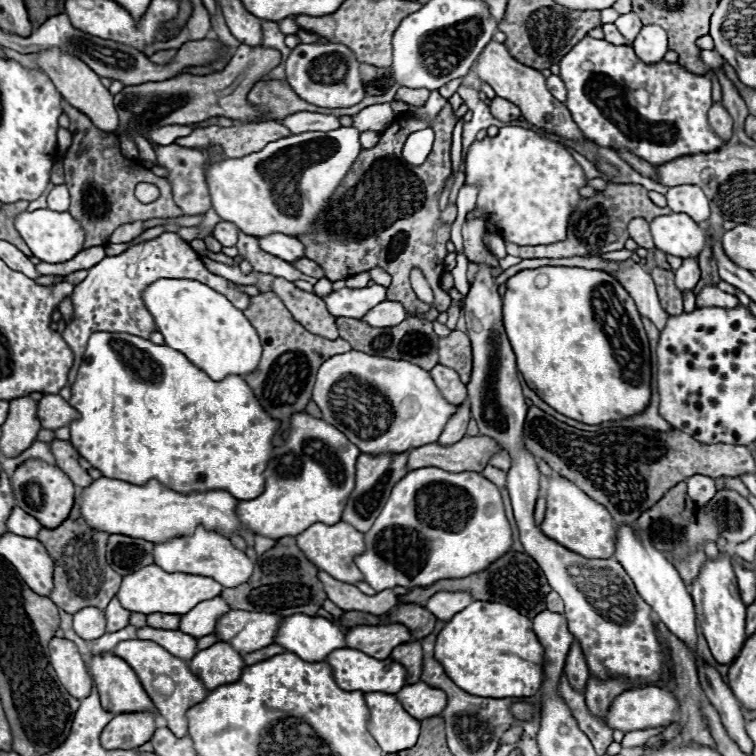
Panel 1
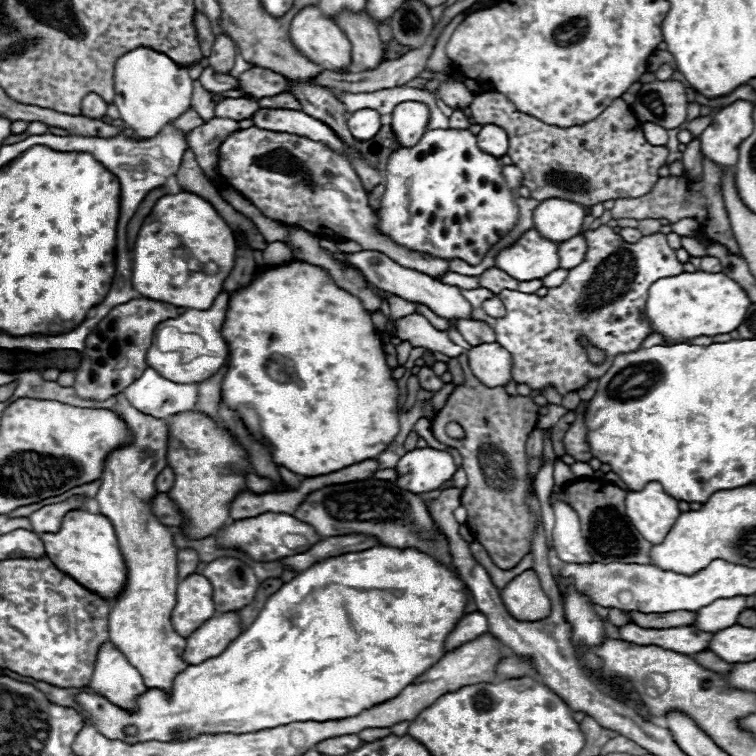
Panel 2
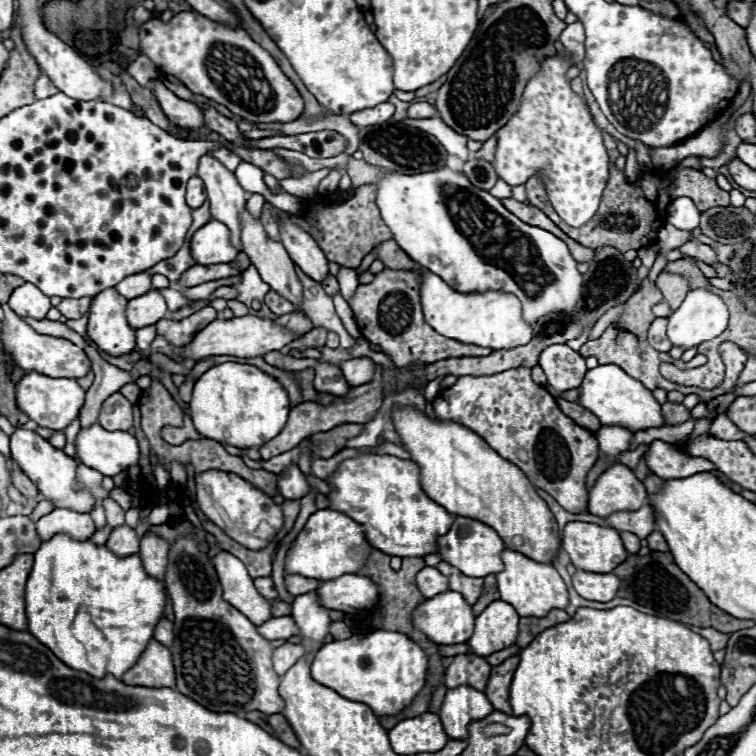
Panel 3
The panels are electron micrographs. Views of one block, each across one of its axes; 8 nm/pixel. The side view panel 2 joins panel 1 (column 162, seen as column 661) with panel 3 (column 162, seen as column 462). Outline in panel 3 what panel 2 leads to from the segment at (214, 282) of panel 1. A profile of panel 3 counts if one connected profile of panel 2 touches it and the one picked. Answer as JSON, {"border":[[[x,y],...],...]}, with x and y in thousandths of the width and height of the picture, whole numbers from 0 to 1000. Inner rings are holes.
{"border":[[[217,381],[217,384],[212,384],[212,389],[217,392],[217,397],[222,402],[222,413],[233,413],[233,410],[238,410],[243,405],[254,405],[257,402],[257,397],[249,397],[243,392],[243,386],[233,384],[233,381]]]}

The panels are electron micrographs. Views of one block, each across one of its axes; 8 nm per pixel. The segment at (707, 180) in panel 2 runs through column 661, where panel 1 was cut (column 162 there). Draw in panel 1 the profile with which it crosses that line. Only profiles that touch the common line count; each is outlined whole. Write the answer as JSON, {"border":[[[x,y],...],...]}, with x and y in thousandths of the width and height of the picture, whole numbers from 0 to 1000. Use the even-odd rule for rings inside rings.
{"border":[[[82,132],[85,148],[93,153],[93,175],[95,175],[95,193],[85,209],[85,228],[87,228],[87,246],[93,254],[93,283],[108,296],[114,304],[114,320],[111,328],[119,325],[140,325],[146,310],[172,294],[183,291],[201,291],[201,288],[235,288],[243,286],[243,280],[230,270],[225,243],[193,225],[180,214],[167,212],[156,198],[156,180],[148,175],[132,175],[124,169],[124,164],[101,143],[95,143],[87,132]],[[159,204],[159,206],[156,206]],[[183,241],[198,241],[209,246],[212,259],[209,265],[198,270],[188,270],[177,259],[177,249]]]}

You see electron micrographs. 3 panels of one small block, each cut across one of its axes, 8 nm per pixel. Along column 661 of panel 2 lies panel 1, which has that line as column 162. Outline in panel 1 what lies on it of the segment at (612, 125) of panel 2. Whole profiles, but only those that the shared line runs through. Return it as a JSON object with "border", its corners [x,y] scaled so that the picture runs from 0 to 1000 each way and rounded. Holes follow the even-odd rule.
{"border":[[[222,190],[222,193],[206,193],[206,220],[214,220],[222,225],[220,238],[225,241],[228,249],[228,259],[233,265],[233,270],[241,275],[241,280],[246,286],[259,286],[259,283],[270,283],[280,275],[278,270],[278,257],[275,257],[275,243],[270,235],[270,222],[280,214],[283,204],[294,204],[296,196],[278,190],[272,196],[246,196],[246,193],[235,193],[235,190]]]}

